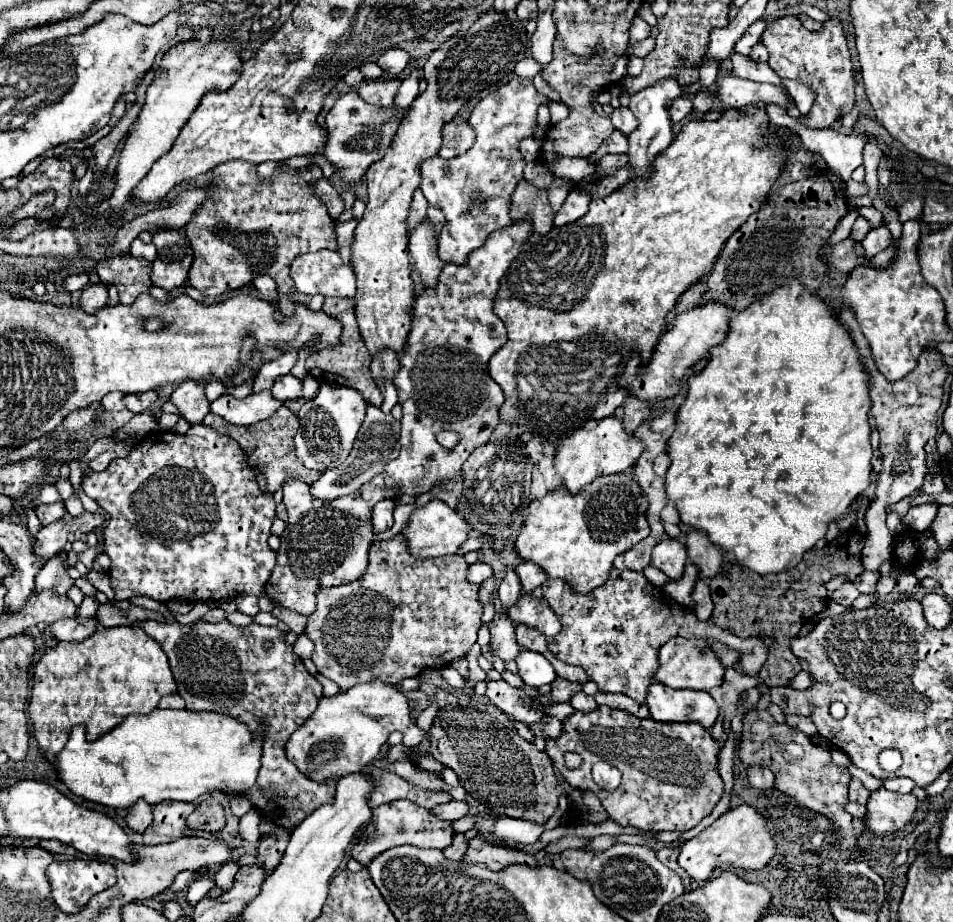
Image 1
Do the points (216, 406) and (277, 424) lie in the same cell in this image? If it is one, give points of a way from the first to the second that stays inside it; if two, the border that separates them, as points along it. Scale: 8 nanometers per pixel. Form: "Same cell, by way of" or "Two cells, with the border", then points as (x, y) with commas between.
Two cells, with the border (210, 412), (222, 417), (222, 419), (225, 419), (232, 425), (250, 426), (269, 419), (280, 407), (284, 406)

